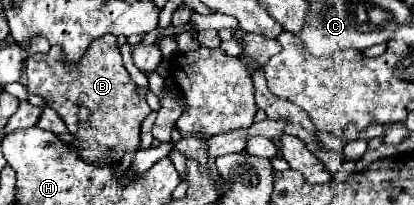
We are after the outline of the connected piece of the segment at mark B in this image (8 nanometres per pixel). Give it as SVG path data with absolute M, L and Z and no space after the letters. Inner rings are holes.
M101 36L101 40L93 40L77 64L61 64L61 48L51 46L47 54L33 54L25 68L29 92L43 96L65 120L69 132L77 134L73 144L81 148L83 160L117 164L125 152L139 146L141 122L151 114L151 108L135 94L135 82L123 66L115 36ZM77 104L85 104L93 110L93 120L89 120L89 124L77 124Z

